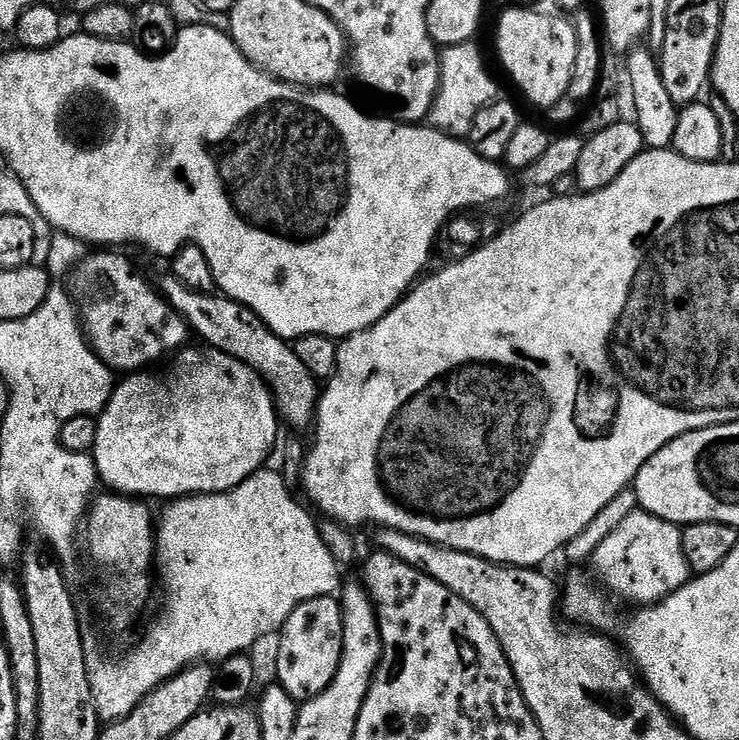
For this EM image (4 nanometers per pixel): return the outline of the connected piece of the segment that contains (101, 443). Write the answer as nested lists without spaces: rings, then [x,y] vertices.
[[[199,346],[200,348],[185,347],[171,357],[169,368],[161,367],[159,370],[141,370],[123,377],[124,380],[115,385],[112,396],[107,404],[103,405],[99,413],[96,425],[98,426],[98,438],[91,450],[91,457],[96,461],[96,475],[99,483],[104,484],[105,489],[116,494],[123,494],[133,498],[149,498],[148,496],[168,496],[167,498],[179,498],[182,496],[202,496],[209,492],[230,492],[242,482],[246,482],[248,476],[261,471],[265,467],[264,459],[272,452],[276,444],[276,420],[278,424],[278,409],[276,401],[264,380],[250,366],[246,366],[238,358],[230,354],[220,352],[217,348]]]

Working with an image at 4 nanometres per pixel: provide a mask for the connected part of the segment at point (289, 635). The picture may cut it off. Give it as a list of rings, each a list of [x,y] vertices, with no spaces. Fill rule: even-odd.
[[[335,595],[319,596],[302,602],[290,614],[278,633],[280,645],[276,648],[276,676],[281,688],[296,701],[312,700],[338,674],[338,662],[342,662],[342,610]]]

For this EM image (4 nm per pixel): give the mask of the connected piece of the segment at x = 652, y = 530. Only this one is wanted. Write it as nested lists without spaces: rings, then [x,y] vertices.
[[[638,510],[630,514],[630,518],[625,518],[622,526],[618,526],[618,530],[614,530],[614,534],[610,534],[610,538],[602,542],[602,546],[598,546],[590,561],[591,567],[596,567],[601,580],[599,583],[613,597],[621,596],[622,599],[629,600],[632,606],[656,604],[659,600],[664,600],[670,594],[677,592],[690,579],[690,569],[686,562],[686,554],[682,550],[680,533],[681,529],[677,525],[666,522],[649,512]]]

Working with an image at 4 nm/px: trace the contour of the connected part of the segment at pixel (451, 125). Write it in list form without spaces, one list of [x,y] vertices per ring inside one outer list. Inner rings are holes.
[[[471,40],[444,48],[440,53],[439,88],[429,112],[428,122],[435,130],[457,139],[467,137],[478,110],[491,104],[500,94],[495,82],[486,72],[480,50],[475,44],[476,42]]]

